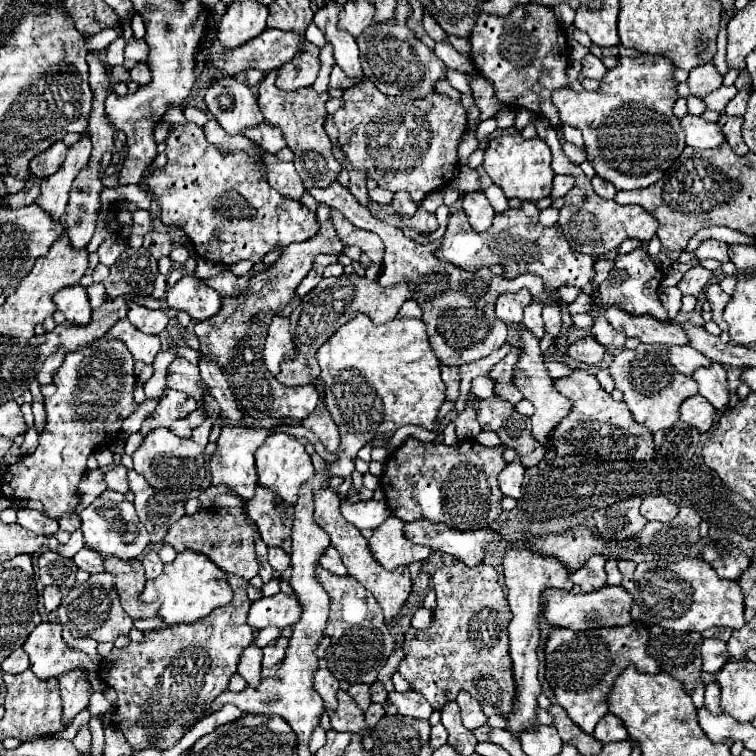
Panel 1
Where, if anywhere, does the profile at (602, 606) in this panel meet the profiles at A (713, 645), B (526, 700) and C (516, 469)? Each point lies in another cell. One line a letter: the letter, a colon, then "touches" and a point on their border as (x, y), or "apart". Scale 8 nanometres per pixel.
A: apart
B: touches (543, 591)
C: apart

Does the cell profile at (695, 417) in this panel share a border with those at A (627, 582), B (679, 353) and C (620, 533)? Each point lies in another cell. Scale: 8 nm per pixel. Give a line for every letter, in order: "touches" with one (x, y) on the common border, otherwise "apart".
A: apart
B: apart
C: apart

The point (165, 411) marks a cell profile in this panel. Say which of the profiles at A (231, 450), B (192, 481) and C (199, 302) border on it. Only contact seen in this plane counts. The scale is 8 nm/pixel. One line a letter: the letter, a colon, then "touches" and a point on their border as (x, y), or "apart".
A: apart
B: touches (155, 429)
C: apart

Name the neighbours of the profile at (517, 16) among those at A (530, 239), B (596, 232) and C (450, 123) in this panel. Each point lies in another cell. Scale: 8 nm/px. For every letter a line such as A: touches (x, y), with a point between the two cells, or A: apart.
A: apart
B: touches (546, 119)
C: apart

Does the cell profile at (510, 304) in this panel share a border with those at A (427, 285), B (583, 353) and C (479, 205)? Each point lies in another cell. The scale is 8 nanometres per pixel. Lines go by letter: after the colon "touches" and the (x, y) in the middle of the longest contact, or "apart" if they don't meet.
A: touches (510, 291)
B: apart
C: apart

